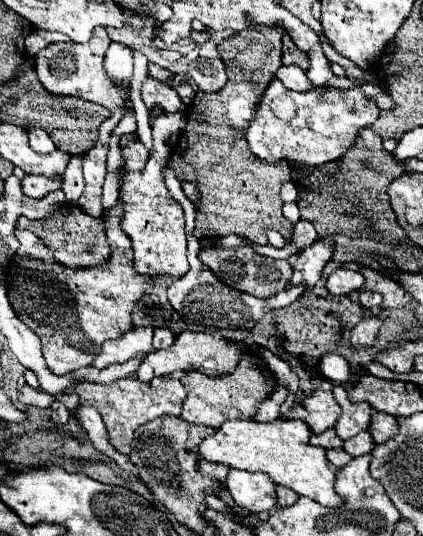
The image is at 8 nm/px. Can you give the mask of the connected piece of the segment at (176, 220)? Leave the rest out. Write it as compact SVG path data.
M167 114L152 125L153 152L149 154L147 166L141 172L129 172L121 188L121 200L125 202L125 216L121 226L133 240L135 270L149 276L183 276L189 270L187 264L187 238L183 208L165 185L163 167L171 156L172 149L165 141L172 134L179 134L185 126L185 114Z

